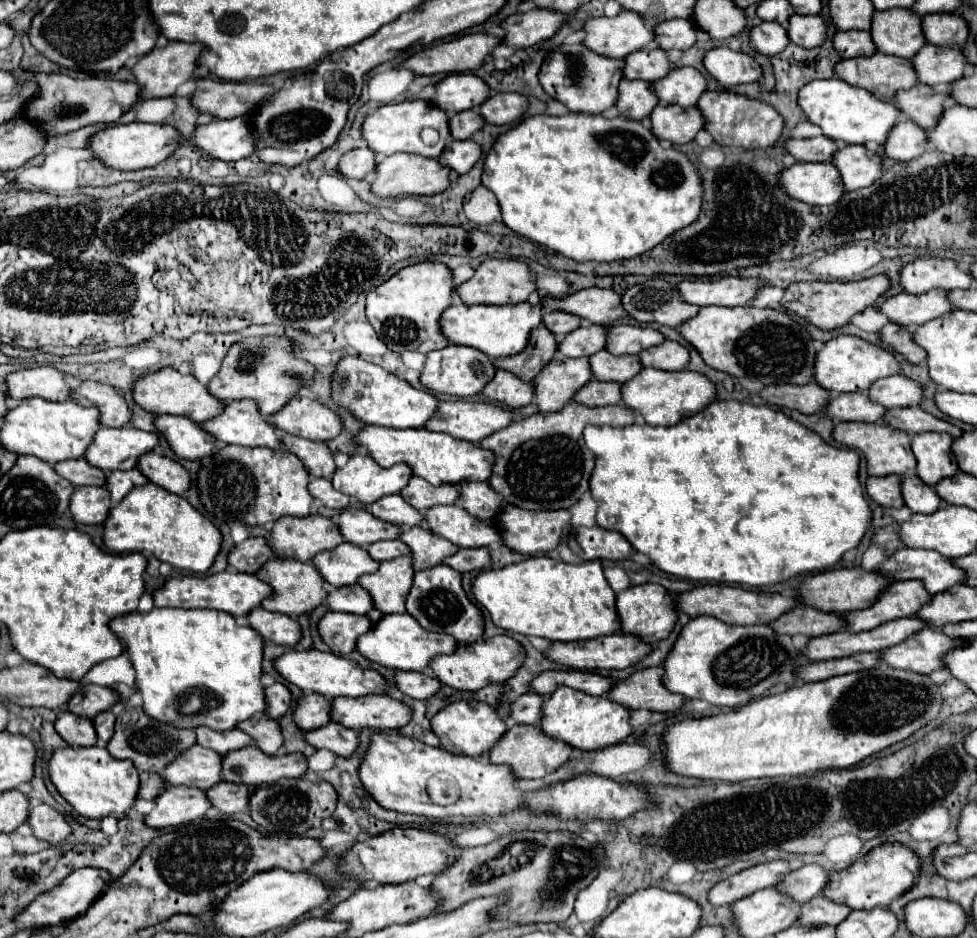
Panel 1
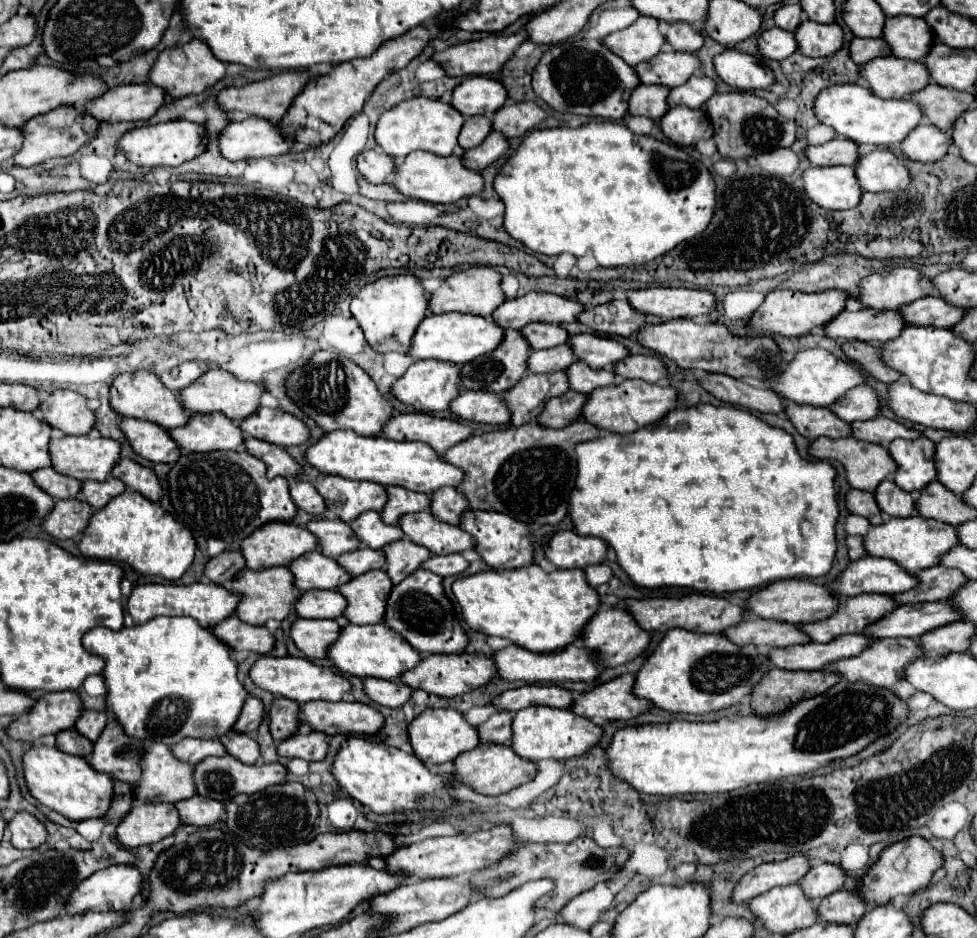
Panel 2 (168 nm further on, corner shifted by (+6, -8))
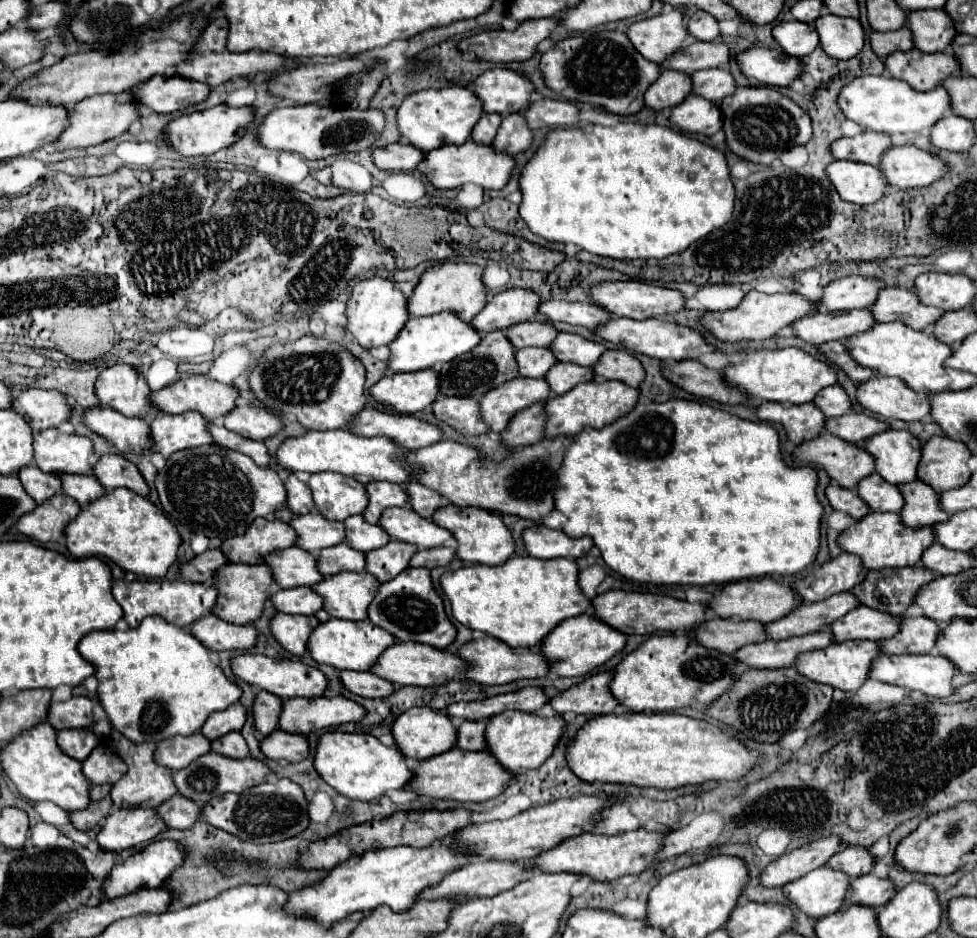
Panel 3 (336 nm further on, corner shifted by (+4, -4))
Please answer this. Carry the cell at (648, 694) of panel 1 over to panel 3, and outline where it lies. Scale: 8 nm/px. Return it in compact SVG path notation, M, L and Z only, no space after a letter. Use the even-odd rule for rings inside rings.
M600 672L590 678L586 678L582 684L576 684L562 694L554 696L550 700L550 706L558 714L574 712L584 716L602 716L612 714L618 706L618 700L610 692L610 682L614 674L612 672Z

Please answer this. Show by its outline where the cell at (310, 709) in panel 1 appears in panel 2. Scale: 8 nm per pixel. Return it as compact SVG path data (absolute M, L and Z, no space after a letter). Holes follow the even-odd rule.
M274 698L272 706L268 710L268 720L270 720L270 734L276 742L292 736L298 732L298 708L294 700L288 698Z

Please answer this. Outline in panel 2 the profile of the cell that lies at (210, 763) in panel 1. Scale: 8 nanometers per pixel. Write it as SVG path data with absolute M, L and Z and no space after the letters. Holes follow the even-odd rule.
M160 742L148 744L146 752L142 756L140 768L142 768L142 776L132 790L134 790L134 796L142 802L170 802L170 804L174 804L174 802L192 798L196 794L196 786L194 786L194 778L192 778L194 766L184 764L178 758L174 758L170 746L166 746L166 744L160 744Z

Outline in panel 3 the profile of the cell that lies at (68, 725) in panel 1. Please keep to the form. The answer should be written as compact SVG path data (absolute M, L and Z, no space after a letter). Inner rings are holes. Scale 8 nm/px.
M90 728L80 730L58 730L58 746L76 760L86 760L96 748L98 736Z

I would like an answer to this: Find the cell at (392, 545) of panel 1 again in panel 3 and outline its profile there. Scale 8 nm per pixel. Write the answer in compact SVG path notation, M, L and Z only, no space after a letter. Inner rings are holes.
M348 544L324 548L318 556L318 568L324 576L332 576L332 574L344 572L344 570L362 572L366 568L366 554L350 548Z

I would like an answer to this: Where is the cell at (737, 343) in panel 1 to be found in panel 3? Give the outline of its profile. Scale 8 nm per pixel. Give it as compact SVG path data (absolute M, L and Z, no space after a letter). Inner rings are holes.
M612 318L608 324L598 326L596 330L598 336L602 336L604 340L610 340L614 344L622 344L628 350L658 358L658 360L670 360L670 362L680 362L680 360L694 360L706 352L714 352L716 348L710 346L704 336L694 330L688 328L684 324L676 324L676 322L666 322L666 320L658 320L658 318L646 318L646 320L632 320L632 318Z

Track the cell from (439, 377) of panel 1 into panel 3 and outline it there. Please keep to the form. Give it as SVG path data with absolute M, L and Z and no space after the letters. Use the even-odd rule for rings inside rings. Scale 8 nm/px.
M434 368L418 372L392 372L370 388L376 402L392 406L402 414L420 412L436 400L440 394L440 380Z

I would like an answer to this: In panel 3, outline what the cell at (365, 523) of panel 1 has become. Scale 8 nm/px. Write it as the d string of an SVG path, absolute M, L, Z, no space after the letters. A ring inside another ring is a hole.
M322 514L296 516L290 526L298 534L296 546L306 548L314 556L318 556L318 552L324 548L346 542L346 526L334 524L334 520L326 520Z

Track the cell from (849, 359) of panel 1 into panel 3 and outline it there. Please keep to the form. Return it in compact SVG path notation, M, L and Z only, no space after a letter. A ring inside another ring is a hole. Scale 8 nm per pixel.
M784 348L784 350L774 350L774 352L748 350L748 356L744 358L744 362L732 364L730 368L722 370L722 374L730 384L742 388L752 398L782 402L782 404L784 402L786 404L812 402L822 388L836 384L834 368L828 362L818 360L800 348Z

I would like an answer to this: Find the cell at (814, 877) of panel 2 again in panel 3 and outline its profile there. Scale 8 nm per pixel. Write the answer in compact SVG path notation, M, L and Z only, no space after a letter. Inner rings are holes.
M846 846L840 852L836 852L826 862L826 866L832 868L832 870L838 870L838 872L844 872L850 878L858 878L858 876L864 876L864 874L868 874L872 870L874 860L868 856L866 848Z

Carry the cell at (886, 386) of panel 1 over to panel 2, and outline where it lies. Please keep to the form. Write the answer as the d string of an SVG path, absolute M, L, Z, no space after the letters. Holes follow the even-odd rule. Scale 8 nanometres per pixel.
M860 384L860 386L848 390L840 400L836 400L836 404L832 404L832 412L844 422L870 420L870 418L878 416L880 402L872 388Z

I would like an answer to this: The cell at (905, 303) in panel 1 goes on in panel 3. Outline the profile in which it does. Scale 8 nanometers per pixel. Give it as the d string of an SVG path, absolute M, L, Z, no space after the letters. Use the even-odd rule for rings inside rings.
M868 310L846 312L814 312L798 320L792 328L796 336L810 344L824 344L830 340L846 340L858 332L868 332L876 324Z

